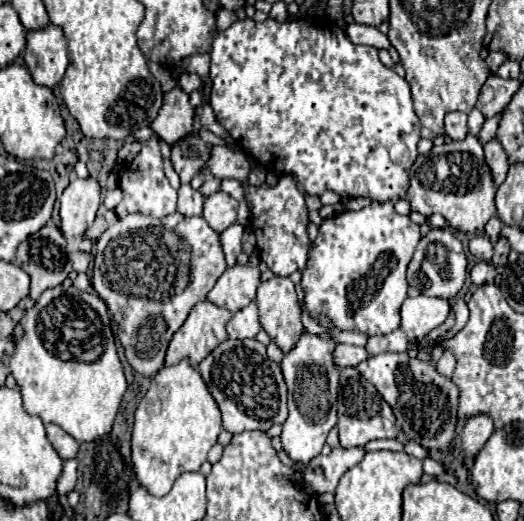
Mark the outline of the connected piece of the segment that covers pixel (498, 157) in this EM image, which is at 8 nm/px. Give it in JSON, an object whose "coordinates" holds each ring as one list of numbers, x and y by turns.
{"coordinates":[[492,139,484,145,484,153,486,153,486,161,492,169,494,181,496,181,496,185,500,185,508,173,508,155,506,155,504,147,500,145,500,141,496,141,496,139]]}

